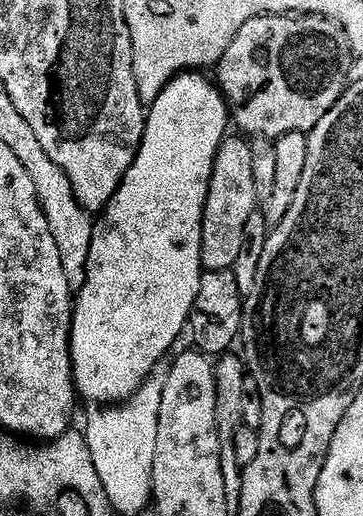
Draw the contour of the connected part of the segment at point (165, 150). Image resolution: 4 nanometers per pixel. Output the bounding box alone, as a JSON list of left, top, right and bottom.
[69,73,231,405]

